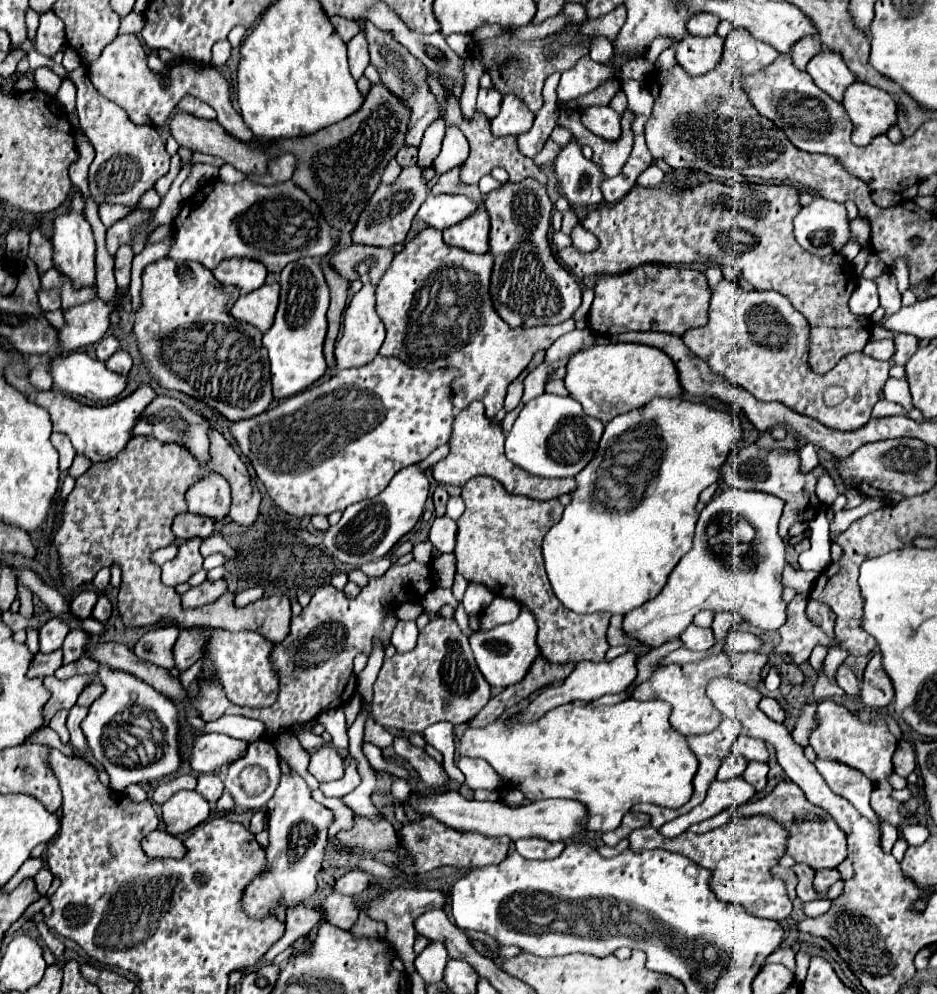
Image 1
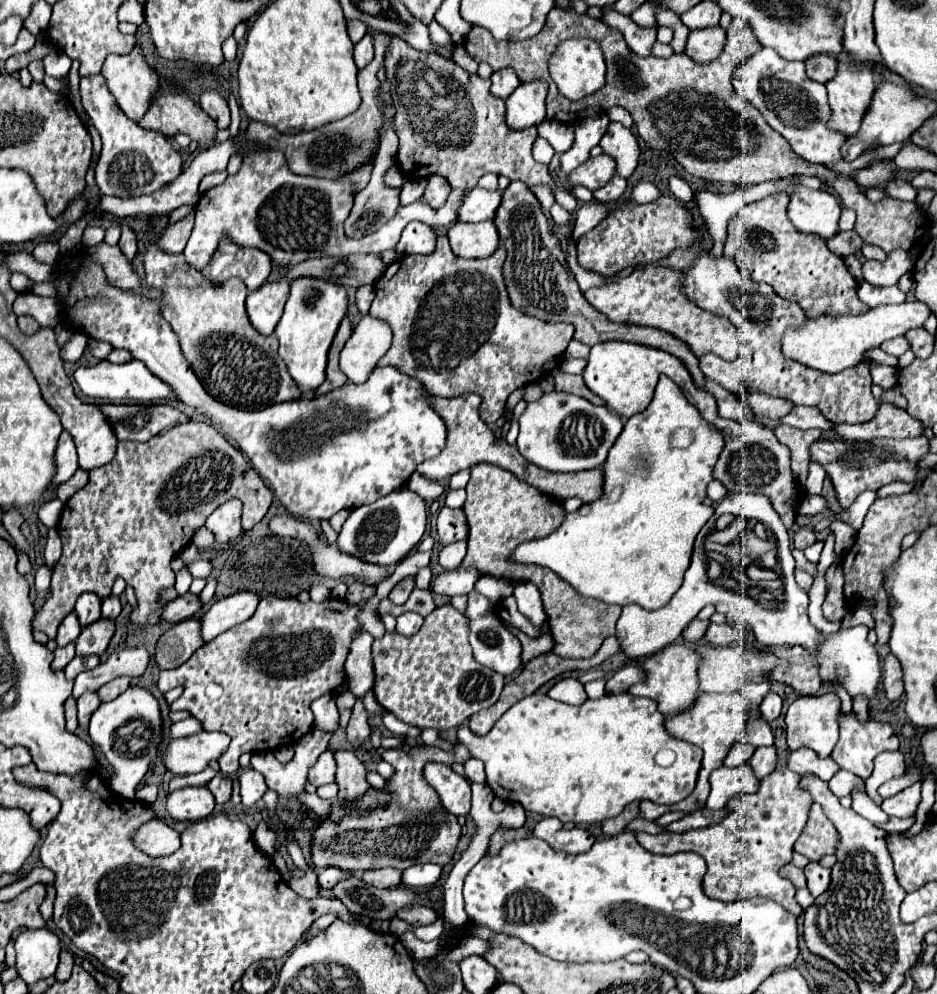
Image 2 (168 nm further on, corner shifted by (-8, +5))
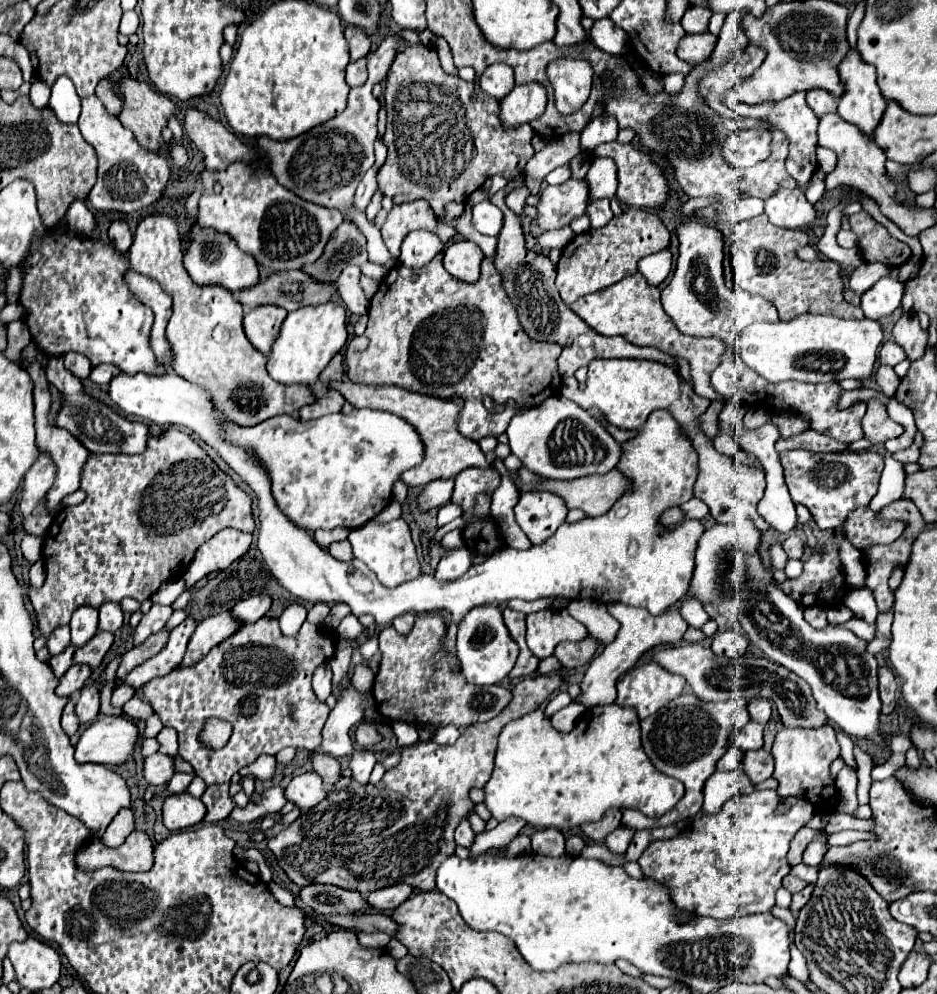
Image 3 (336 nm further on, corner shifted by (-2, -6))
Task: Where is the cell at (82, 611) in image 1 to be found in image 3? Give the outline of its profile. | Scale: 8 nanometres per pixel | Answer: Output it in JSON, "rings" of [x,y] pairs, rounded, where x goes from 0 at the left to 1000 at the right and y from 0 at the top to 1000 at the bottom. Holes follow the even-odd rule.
{"rings":[[[85,610],[75,624],[75,632],[77,632],[77,648],[81,652],[90,650],[105,634],[105,614],[98,610]]]}

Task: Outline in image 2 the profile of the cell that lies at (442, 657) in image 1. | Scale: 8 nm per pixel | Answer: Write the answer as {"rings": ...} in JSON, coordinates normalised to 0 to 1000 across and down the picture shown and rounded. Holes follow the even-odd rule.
{"rings":[[[482,609],[465,611],[440,641],[423,635],[410,637],[408,643],[399,645],[397,661],[401,675],[397,695],[403,707],[427,725],[448,733],[489,731],[506,717],[525,711],[538,693],[538,681],[504,661],[497,623]]]}

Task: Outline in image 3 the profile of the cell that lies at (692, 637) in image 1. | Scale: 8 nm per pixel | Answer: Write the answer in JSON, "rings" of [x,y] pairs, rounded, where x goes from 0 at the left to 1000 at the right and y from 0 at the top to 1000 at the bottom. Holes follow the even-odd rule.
{"rings":[[[788,634],[766,636],[760,644],[762,658],[775,660],[775,662],[790,662],[796,658],[796,652],[798,652],[798,644]]]}

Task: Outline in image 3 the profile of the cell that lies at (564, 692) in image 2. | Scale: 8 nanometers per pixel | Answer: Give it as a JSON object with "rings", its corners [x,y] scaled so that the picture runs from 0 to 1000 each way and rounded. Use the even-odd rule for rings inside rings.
{"rings":[[[610,706],[610,708],[606,708],[604,712],[600,712],[600,714],[596,714],[587,724],[589,724],[589,728],[591,728],[591,732],[593,734],[600,734],[600,736],[604,736],[604,734],[610,734],[613,732],[613,726],[615,726],[615,722],[623,716],[625,712],[621,710],[621,708],[617,708],[617,706]]]}

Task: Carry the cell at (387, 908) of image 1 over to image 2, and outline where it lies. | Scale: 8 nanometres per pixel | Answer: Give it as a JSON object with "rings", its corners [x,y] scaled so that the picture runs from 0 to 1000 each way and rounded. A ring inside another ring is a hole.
{"rings":[[[374,880],[354,892],[359,904],[363,904],[371,916],[384,919],[393,925],[418,925],[427,912],[446,906],[446,900],[431,892],[403,894],[388,888],[382,880]]]}

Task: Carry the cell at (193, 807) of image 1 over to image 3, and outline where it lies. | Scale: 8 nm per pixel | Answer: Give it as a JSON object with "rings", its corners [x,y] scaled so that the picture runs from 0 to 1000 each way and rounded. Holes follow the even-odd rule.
{"rings":[[[181,799],[175,805],[173,821],[175,821],[175,831],[181,837],[188,837],[192,833],[203,833],[209,831],[211,827],[218,825],[220,813],[211,803],[205,803],[203,799]]]}

